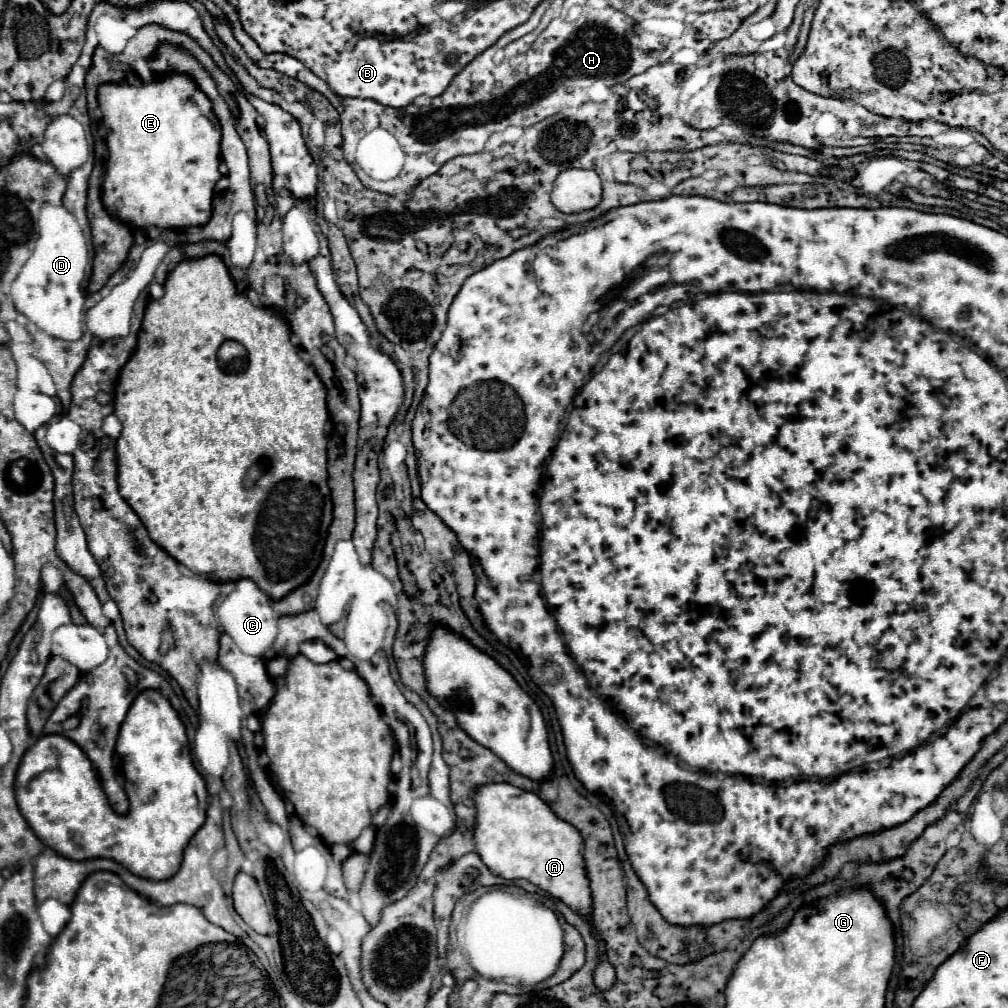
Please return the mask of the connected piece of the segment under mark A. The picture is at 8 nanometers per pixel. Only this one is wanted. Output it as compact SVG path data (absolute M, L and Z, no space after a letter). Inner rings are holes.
M491 783L479 787L475 793L475 803L477 803L477 829L475 829L477 851L481 859L485 859L485 865L495 875L503 879L527 879L529 883L547 891L551 897L561 899L575 913L583 917L589 917L593 913L591 885L583 859L583 837L577 827L559 819L537 793L523 791L511 783Z

